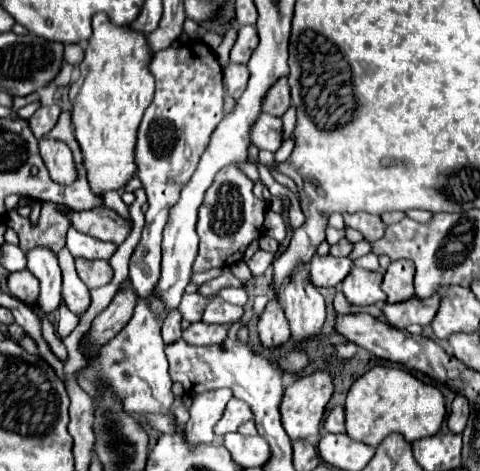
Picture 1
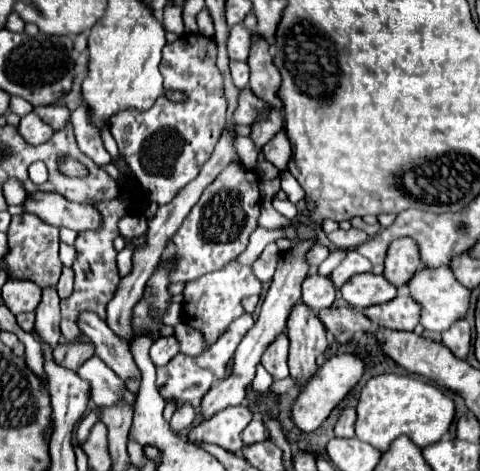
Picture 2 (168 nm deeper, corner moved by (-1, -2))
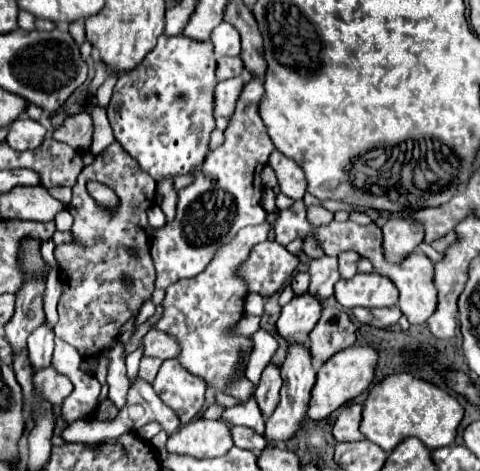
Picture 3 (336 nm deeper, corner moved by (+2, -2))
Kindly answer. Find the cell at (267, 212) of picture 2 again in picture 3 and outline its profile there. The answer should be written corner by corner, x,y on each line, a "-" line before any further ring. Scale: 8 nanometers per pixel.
278,212
268,214
266,222
260,226
248,226
240,230
238,236
228,242
228,246
220,246
220,250
216,250
212,262
202,270
202,274
168,286
162,302
162,316
154,324
156,330
168,332
168,336
180,344
178,362
188,372
202,378
206,386
234,396
240,404
254,396
254,384
244,374
240,374
240,354
252,346
252,340
228,334
228,330
232,330
232,326
236,326
236,322
244,316
246,298
246,286
240,278
236,278
234,270
248,258
248,252
254,244
266,240
270,224
274,224
276,218

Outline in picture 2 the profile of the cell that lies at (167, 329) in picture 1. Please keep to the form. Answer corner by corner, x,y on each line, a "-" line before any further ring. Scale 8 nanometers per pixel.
173,334
159,338
159,340
151,346
151,350
149,350
151,360
153,360
155,366
167,364
177,352
179,352
179,342
175,342
175,336
173,336

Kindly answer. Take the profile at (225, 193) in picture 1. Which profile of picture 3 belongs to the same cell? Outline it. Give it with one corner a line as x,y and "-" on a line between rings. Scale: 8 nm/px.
252,78
250,82
244,84
244,90
240,92
240,98
236,100
236,110
232,118
228,120
228,128
224,130
224,142
216,150
206,154
200,170
192,172
192,182
178,192
176,218
164,228
158,228
156,238
152,242
152,260
156,266
156,284
154,284
156,288
168,288
180,278
192,278
200,274
212,260
214,252
222,244
228,244
238,234
240,228
256,226
264,222
266,212
260,206
264,184
260,180
260,172
264,164
268,162
268,156
274,152
274,144
266,136
266,126
258,114
258,102
262,94
264,94
264,84
260,78

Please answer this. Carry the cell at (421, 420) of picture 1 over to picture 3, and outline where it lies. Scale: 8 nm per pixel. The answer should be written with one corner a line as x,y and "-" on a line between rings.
392,374
370,390
364,402
360,430
368,440
386,452
392,452
404,438
410,436
420,438
430,450
436,450
454,444
462,418
464,408
448,390
414,378
412,374

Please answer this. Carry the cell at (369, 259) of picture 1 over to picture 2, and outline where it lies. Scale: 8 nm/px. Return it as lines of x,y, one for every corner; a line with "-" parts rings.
349,250
349,252
347,252
347,258
331,272
331,280
333,280
335,288
341,288
345,280
349,280
349,278
355,276
355,274
369,272
371,268
373,268
373,264
367,262
367,258
363,258
363,256
357,254
355,250

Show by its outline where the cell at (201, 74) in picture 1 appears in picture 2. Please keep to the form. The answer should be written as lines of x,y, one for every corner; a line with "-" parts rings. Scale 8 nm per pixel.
185,34
165,44
159,70
165,78
165,90
179,90
187,96
183,102
171,102
159,96
147,112
121,112
111,120
111,134
131,172
137,176
149,200
157,206
169,204
181,188
197,178
201,166
213,152
213,146
225,126
227,102
223,96
223,76
215,66
217,44
201,34

